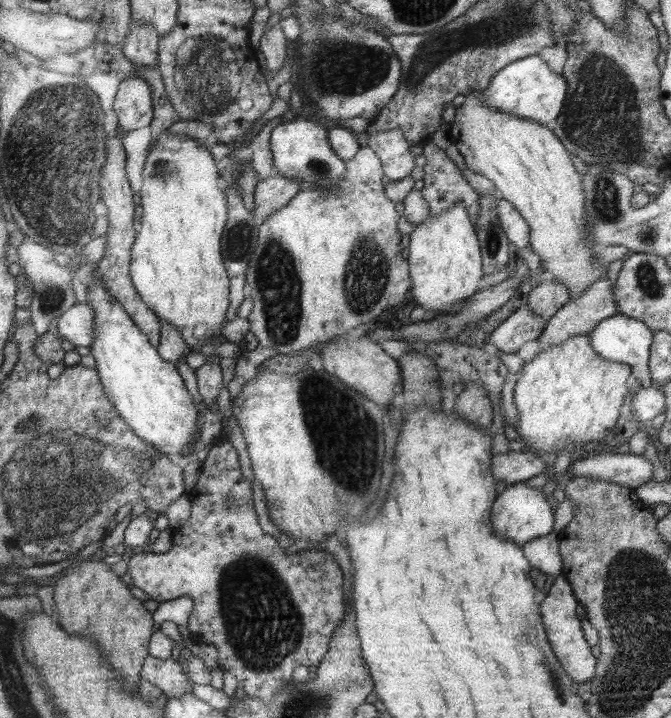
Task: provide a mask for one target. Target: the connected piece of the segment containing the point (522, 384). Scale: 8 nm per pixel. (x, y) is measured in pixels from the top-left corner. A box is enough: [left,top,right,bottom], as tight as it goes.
[513,333,631,454]

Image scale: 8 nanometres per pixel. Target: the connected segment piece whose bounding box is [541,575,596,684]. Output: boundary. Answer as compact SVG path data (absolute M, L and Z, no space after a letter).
M556 576L547 595L542 596L541 617L543 618L544 633L548 638L548 644L552 646L552 651L560 662L562 669L574 682L579 684L592 679L593 668L596 668L596 665L595 658L589 654L590 647L585 644L579 618L575 616L577 602L575 602L573 595L568 580L564 576Z

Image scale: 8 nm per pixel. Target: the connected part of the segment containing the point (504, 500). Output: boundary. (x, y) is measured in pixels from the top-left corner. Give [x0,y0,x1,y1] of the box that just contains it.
[489,482,553,547]

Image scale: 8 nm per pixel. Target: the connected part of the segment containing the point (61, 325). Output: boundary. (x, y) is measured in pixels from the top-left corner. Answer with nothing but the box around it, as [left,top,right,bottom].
[56,302,95,346]

